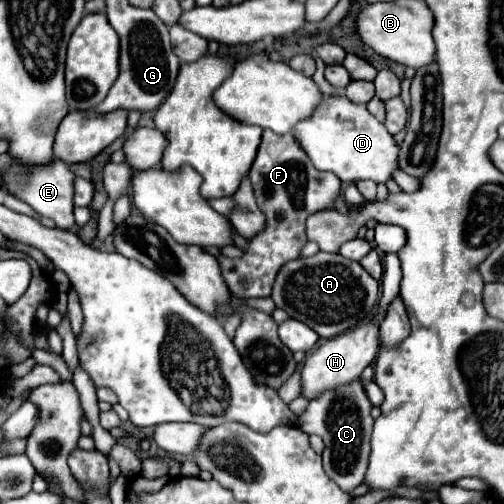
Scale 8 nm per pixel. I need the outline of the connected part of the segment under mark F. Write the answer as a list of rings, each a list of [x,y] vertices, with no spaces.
[[[264,130],[262,134],[262,144],[258,148],[256,160],[248,176],[254,186],[258,206],[266,216],[266,228],[256,238],[250,240],[250,246],[242,258],[232,260],[220,256],[218,262],[232,294],[236,294],[238,298],[266,298],[272,292],[272,284],[278,270],[286,262],[300,258],[300,250],[306,244],[304,236],[306,218],[312,212],[332,206],[332,200],[340,192],[340,180],[338,176],[332,176],[332,172],[316,170],[314,164],[304,154],[304,150],[296,144],[292,134],[276,136],[274,132],[268,130]]]

